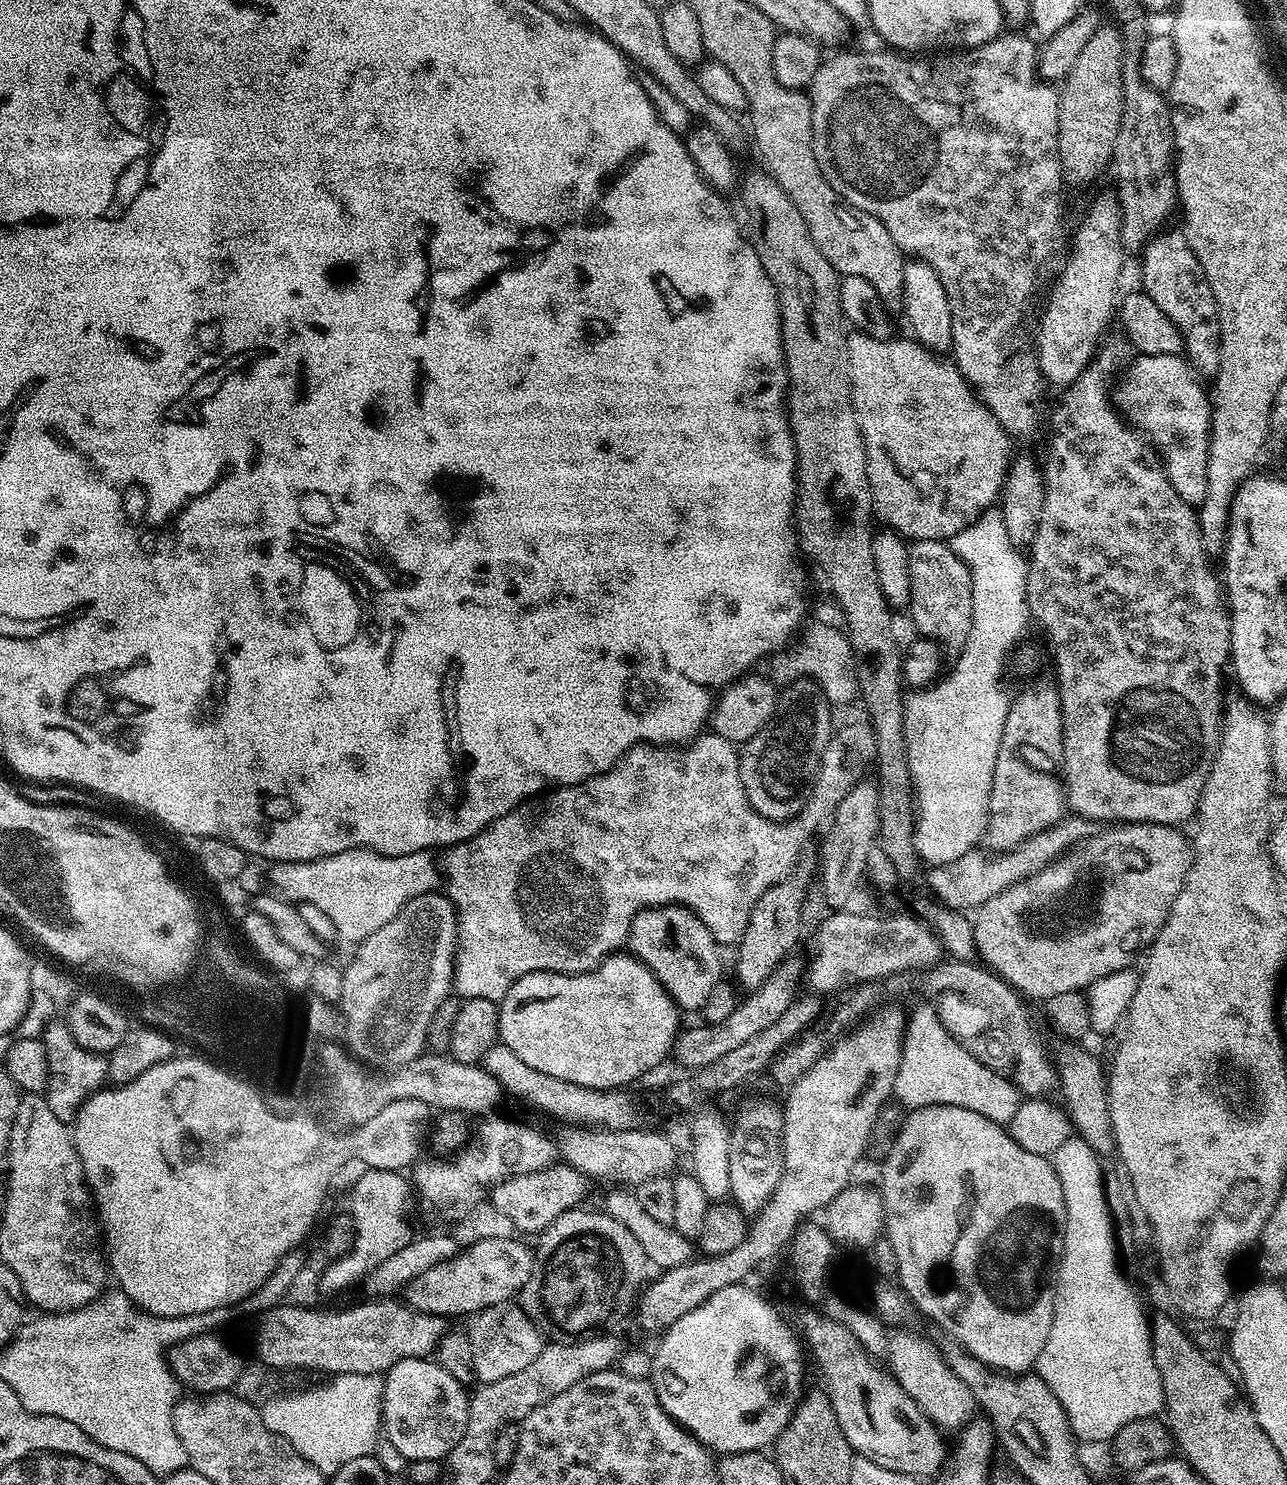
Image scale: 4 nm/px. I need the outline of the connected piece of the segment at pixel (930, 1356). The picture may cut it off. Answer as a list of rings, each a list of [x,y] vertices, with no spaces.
[[[895,1332],[888,1338],[887,1367],[893,1379],[914,1398],[914,1402],[929,1420],[941,1430],[964,1428],[977,1415],[978,1405],[974,1394],[950,1370],[950,1366],[935,1343],[931,1344],[916,1332]]]

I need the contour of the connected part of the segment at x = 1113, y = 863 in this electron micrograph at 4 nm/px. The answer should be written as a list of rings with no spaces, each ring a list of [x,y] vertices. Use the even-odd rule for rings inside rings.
[[[1123,823],[1109,828],[1112,829],[1093,833],[1087,840],[1083,840],[1082,843],[1065,852],[1038,873],[1002,890],[1002,894],[994,894],[994,898],[990,898],[985,904],[975,909],[972,929],[979,959],[1029,1001],[1043,1002],[1054,998],[1054,994],[1070,994],[1087,990],[1100,978],[1127,969],[1132,964],[1131,960],[1136,955],[1139,957],[1156,937],[1158,930],[1162,930],[1170,914],[1170,906],[1174,906],[1174,898],[1178,898],[1178,890],[1182,890],[1182,883],[1185,882],[1186,874],[1189,873],[1190,866],[1193,864],[1195,847],[1191,839],[1189,837],[1187,839],[1180,832],[1181,829],[1169,824],[1154,823]]]

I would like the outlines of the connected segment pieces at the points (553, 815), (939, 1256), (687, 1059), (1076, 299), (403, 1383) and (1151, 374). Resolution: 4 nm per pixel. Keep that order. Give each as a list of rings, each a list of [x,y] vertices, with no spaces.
[[[861,722],[848,724],[845,728],[837,727],[820,755],[820,769],[816,772],[816,779],[812,781],[812,795],[808,797],[808,803],[800,811],[799,817],[791,820],[767,820],[762,818],[762,814],[758,814],[758,810],[754,810],[754,806],[750,806],[748,792],[742,786],[740,777],[737,745],[715,734],[701,734],[687,746],[680,747],[636,744],[613,768],[602,774],[591,776],[581,784],[556,786],[539,796],[524,800],[517,808],[483,828],[474,838],[461,844],[453,844],[443,853],[442,872],[446,877],[446,894],[456,905],[456,973],[452,979],[455,995],[461,1001],[486,998],[499,1002],[504,999],[510,986],[518,982],[518,978],[531,972],[561,972],[575,976],[577,972],[594,970],[608,956],[619,953],[627,945],[632,920],[637,914],[645,908],[663,908],[665,904],[679,904],[702,918],[706,930],[710,930],[717,944],[739,945],[750,922],[750,910],[754,910],[754,902],[758,902],[758,898],[762,898],[762,894],[766,894],[770,886],[782,882],[796,871],[801,863],[800,851],[803,850],[804,843],[831,821],[838,802],[846,798],[846,794],[855,784],[865,779],[867,772],[864,771],[873,767],[875,758],[876,734],[871,724]]]
[[[919,1106],[913,1107],[912,1112],[904,1120],[904,1125],[900,1128],[900,1133],[896,1136],[896,1141],[892,1144],[892,1149],[888,1152],[888,1157],[884,1160],[884,1169],[880,1172],[880,1182],[878,1189],[881,1194],[882,1202],[885,1204],[884,1232],[890,1247],[894,1250],[894,1258],[896,1259],[895,1275],[900,1275],[898,1281],[899,1287],[902,1289],[903,1295],[907,1297],[911,1303],[930,1319],[934,1320],[944,1331],[945,1337],[957,1340],[969,1354],[974,1358],[978,1358],[978,1362],[982,1362],[986,1366],[995,1368],[996,1371],[1005,1374],[1024,1374],[1035,1365],[1039,1355],[1042,1354],[1043,1347],[1046,1344],[1046,1338],[1050,1335],[1051,1320],[1054,1318],[1054,1298],[1056,1297],[1056,1269],[1060,1258],[1060,1251],[1064,1248],[1064,1223],[1066,1222],[1066,1202],[1062,1198],[1062,1182],[1058,1182],[1058,1174],[1052,1168],[1051,1159],[1039,1156],[1024,1150],[1011,1136],[1009,1129],[1005,1125],[994,1122],[990,1118],[982,1118],[982,1114],[974,1114],[974,1110],[966,1110],[960,1106]]]
[[[796,954],[789,955],[788,959],[781,962],[772,971],[770,978],[766,978],[766,982],[747,997],[748,1001],[745,999],[737,1005],[730,1014],[730,1018],[726,1018],[712,1027],[685,1027],[677,1036],[676,1045],[672,1048],[674,1060],[677,1060],[684,1070],[705,1068],[710,1066],[710,1062],[718,1062],[718,1058],[722,1058],[722,1054],[727,1054],[729,1050],[735,1050],[737,1046],[743,1046],[748,1039],[754,1038],[754,1034],[766,1030],[766,1026],[778,1022],[778,1018],[782,1018],[782,1014],[786,1014],[786,1010],[790,1010],[790,1006],[798,998],[796,987],[802,984],[805,972],[805,961],[800,961]]]
[[[1115,195],[1102,196],[1089,208],[1076,232],[1073,246],[1071,243],[1068,265],[1061,270],[1048,296],[1048,305],[1040,316],[1034,355],[1045,381],[1049,385],[1057,384],[1060,390],[1067,389],[1088,369],[1088,363],[1094,359],[1101,343],[1100,335],[1107,330],[1111,320],[1113,323],[1126,258],[1120,223],[1121,206]]]
[[[406,1358],[393,1368],[389,1368],[384,1376],[383,1435],[388,1436],[390,1442],[394,1442],[394,1446],[398,1446],[398,1450],[402,1450],[405,1461],[443,1461],[466,1430],[469,1399],[470,1396],[465,1385],[457,1382],[454,1374],[447,1372],[435,1359]]]
[[[1137,355],[1123,369],[1114,388],[1114,403],[1117,409],[1151,441],[1164,465],[1164,473],[1168,476],[1168,481],[1174,486],[1174,490],[1178,490],[1182,499],[1193,506],[1199,506],[1206,498],[1208,437],[1212,434],[1210,392],[1207,387],[1204,389],[1200,383],[1202,383],[1201,377],[1192,371],[1192,365],[1183,355]]]

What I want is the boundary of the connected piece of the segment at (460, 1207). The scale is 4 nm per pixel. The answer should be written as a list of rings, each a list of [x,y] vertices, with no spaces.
[[[492,1114],[481,1119],[484,1121],[477,1128],[475,1125],[470,1143],[451,1158],[421,1159],[411,1169],[410,1180],[414,1185],[414,1196],[415,1199],[416,1196],[420,1199],[420,1208],[426,1215],[433,1216],[436,1220],[464,1220],[483,1200],[485,1203],[486,1197],[495,1185],[509,1180],[512,1176],[541,1172],[543,1168],[550,1168],[557,1163],[558,1144],[555,1139],[552,1141],[542,1129],[535,1128],[532,1124],[519,1124],[516,1120],[507,1120],[506,1117],[500,1115]]]

